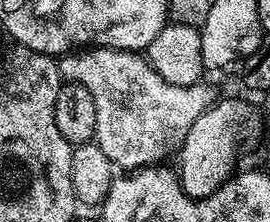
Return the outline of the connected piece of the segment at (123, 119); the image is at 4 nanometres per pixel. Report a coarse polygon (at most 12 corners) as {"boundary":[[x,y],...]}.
{"boundary":[[90,47],[58,73],[96,101],[115,168],[158,165],[216,102],[145,54]]}

